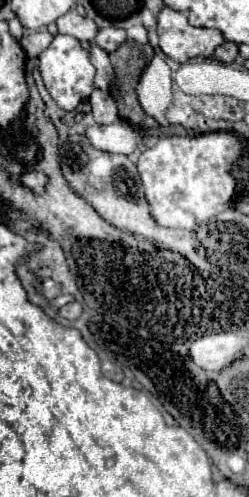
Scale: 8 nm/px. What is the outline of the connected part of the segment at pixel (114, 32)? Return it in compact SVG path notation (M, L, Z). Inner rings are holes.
M118 26L100 28L94 40L100 48L104 48L106 52L112 52L112 50L116 50L116 46L120 46L126 40L126 30L118 28Z

